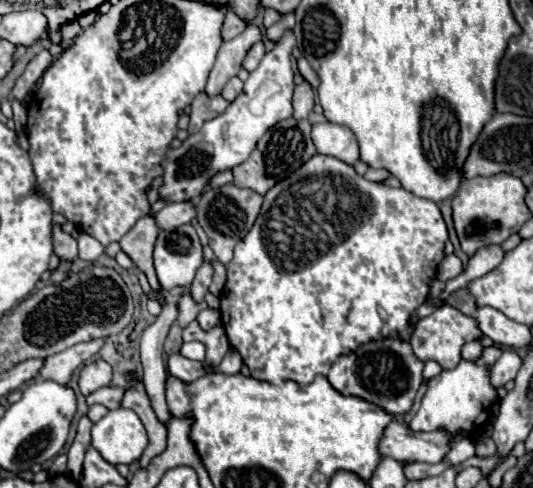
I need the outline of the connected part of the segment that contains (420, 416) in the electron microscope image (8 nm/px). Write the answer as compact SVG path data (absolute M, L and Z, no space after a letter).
M492 346L484 348L484 354L478 362L460 360L458 368L450 372L440 372L436 378L432 378L426 386L426 392L420 400L418 412L410 420L410 428L414 432L430 432L434 428L448 428L452 434L456 434L456 440L464 436L474 436L478 426L488 422L490 418L490 406L498 400L498 394L494 388L490 388L490 374L486 366L494 364L498 356L502 354L502 348Z

